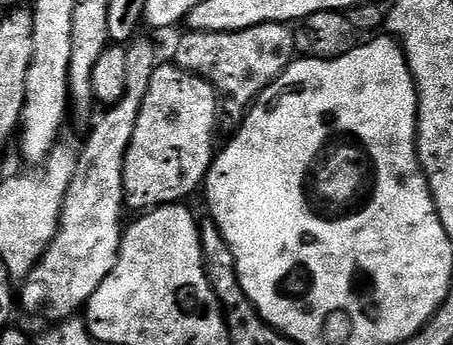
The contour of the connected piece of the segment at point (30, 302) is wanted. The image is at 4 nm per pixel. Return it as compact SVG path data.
M139 36L134 39L126 47L127 55L125 56L125 96L121 96L121 100L117 100L111 106L106 107L102 112L103 115L99 119L96 117L95 131L87 138L87 143L83 146L83 151L80 149L77 154L77 161L75 164L75 171L73 172L73 180L69 186L69 192L65 194L65 200L63 201L63 208L61 210L61 216L59 217L59 230L55 234L55 238L52 242L47 245L47 251L39 257L39 261L35 263L35 267L30 270L27 277L22 279L21 286L23 286L23 291L18 291L17 302L23 305L23 310L27 314L40 314L45 321L51 322L47 324L58 324L60 322L66 322L68 320L74 319L75 314L86 307L88 300L93 296L93 292L97 292L97 288L101 288L101 284L105 280L105 276L109 276L109 272L113 272L113 268L116 267L117 260L120 256L120 244L122 242L122 231L123 223L121 220L123 214L125 215L125 152L129 152L129 140L133 140L133 128L137 128L137 116L141 116L141 104L145 100L145 92L149 92L149 84L153 81L153 72L161 64L161 58L159 54L155 51L155 46L150 42L149 39L143 38L144 36Z

